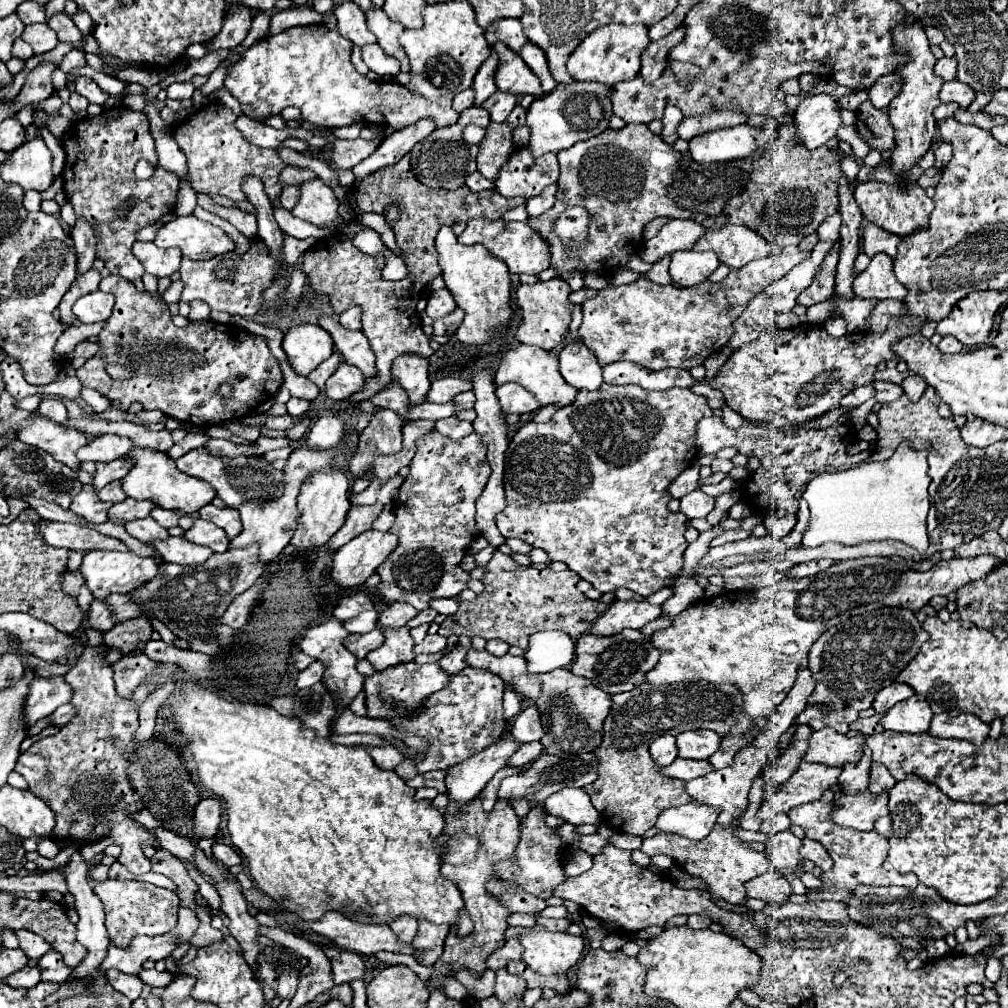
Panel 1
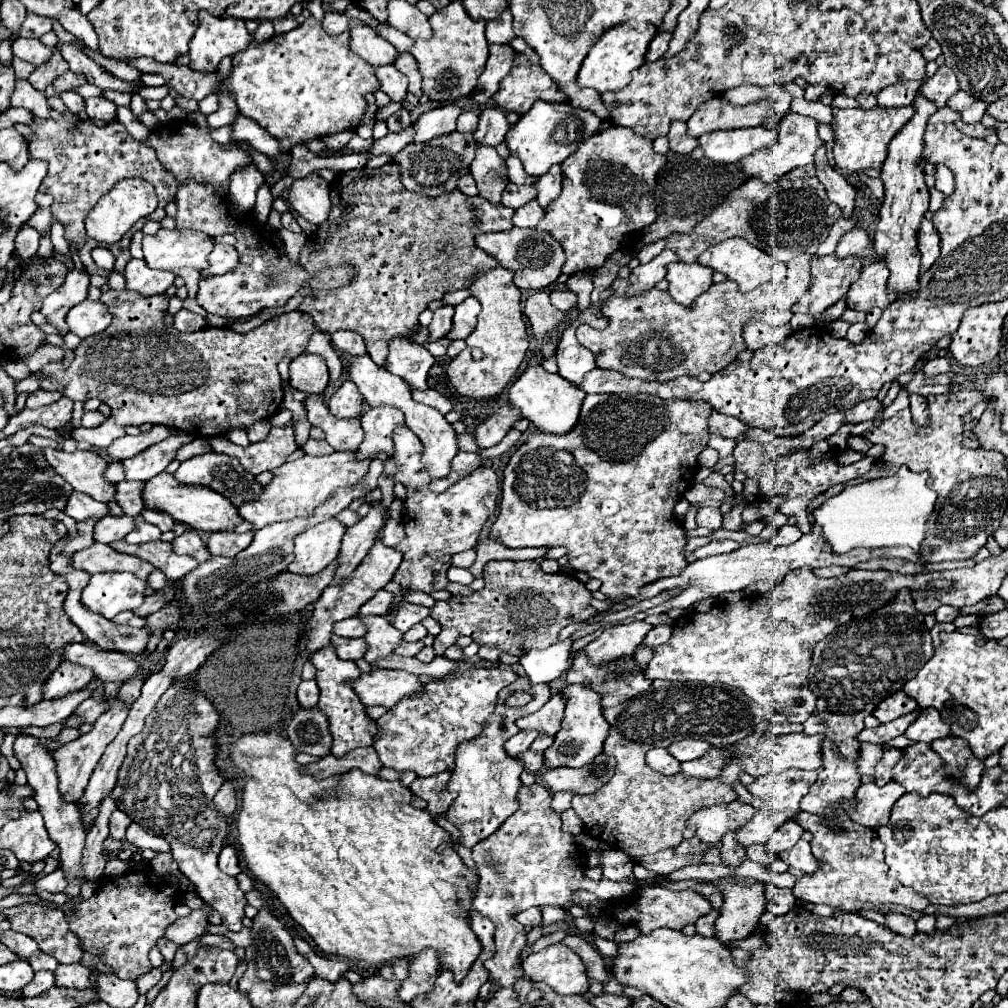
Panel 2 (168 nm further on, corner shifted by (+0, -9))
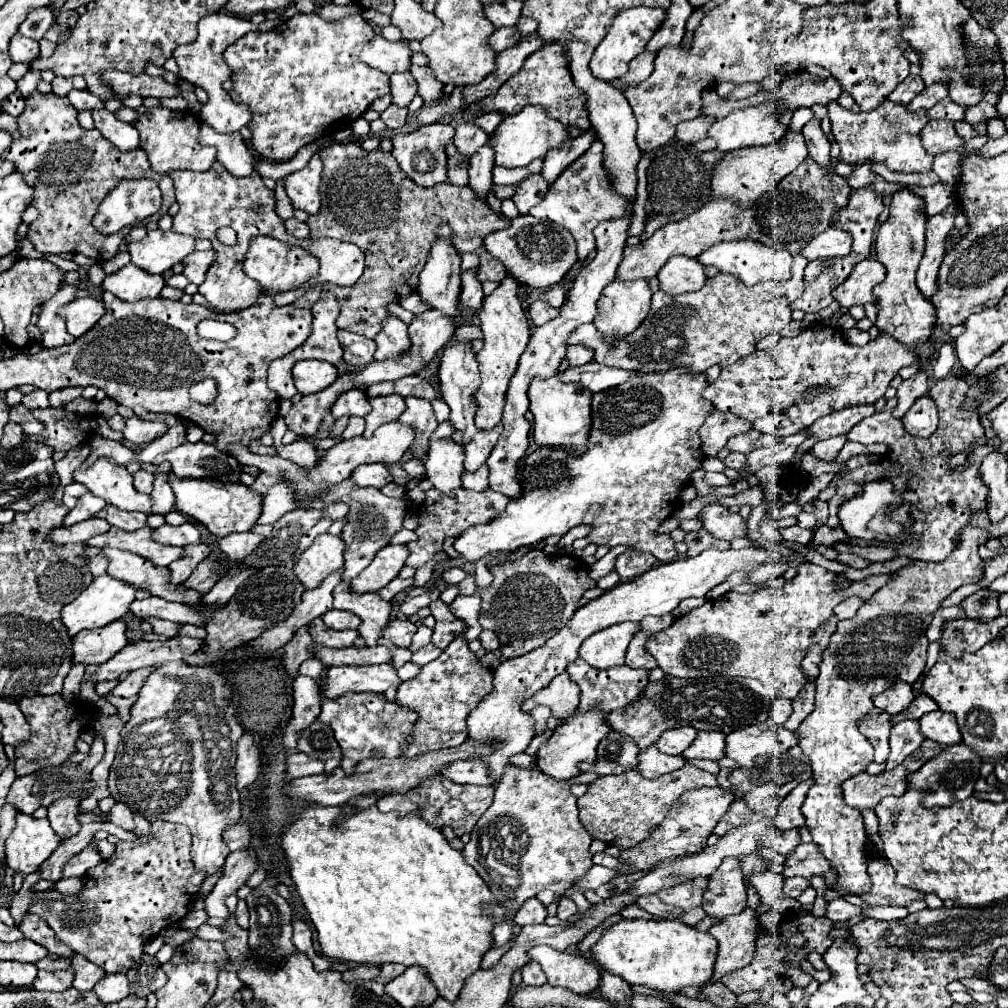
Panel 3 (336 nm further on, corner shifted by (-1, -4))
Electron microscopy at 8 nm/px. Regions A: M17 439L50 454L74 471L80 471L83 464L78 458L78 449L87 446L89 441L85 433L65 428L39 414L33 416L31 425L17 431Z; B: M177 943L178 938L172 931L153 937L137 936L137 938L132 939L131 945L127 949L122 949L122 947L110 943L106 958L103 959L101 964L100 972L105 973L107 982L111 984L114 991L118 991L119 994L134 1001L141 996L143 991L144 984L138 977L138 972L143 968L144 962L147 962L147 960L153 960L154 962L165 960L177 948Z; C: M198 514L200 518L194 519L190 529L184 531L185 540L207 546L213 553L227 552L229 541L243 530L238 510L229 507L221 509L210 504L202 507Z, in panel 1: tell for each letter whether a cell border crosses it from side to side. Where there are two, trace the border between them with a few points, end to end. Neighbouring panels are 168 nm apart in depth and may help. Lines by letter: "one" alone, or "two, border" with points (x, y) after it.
A: one
B: two, border (104, 972), (107, 969), (116, 968), (123, 972), (137, 975)
C: two, border (199, 518), (211, 521), (217, 525), (229, 540)

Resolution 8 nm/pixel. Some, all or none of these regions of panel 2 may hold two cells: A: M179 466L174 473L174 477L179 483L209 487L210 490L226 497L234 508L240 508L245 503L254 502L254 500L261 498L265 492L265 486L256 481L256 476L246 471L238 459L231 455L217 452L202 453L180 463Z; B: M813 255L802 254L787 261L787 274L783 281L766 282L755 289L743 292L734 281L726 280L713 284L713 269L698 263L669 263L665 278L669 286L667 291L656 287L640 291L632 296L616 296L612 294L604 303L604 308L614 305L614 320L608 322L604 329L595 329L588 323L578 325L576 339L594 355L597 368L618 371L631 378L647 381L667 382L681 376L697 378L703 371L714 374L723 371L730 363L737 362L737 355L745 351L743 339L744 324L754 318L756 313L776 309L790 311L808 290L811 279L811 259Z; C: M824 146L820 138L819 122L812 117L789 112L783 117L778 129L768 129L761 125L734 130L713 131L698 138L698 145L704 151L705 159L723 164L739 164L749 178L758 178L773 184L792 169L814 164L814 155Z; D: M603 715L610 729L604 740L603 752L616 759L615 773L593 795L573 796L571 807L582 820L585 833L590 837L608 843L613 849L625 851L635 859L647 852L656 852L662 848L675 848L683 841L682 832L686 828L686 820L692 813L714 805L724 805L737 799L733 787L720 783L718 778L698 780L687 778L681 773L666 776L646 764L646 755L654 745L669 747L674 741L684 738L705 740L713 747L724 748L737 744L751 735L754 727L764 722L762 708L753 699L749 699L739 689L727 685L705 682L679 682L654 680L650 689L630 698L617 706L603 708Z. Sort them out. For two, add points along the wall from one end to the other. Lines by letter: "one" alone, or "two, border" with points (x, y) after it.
A: one
B: two, border (713, 284), (689, 305), (675, 302), (667, 290)
C: two, border (778, 129), (777, 140), (771, 146), (755, 150), (738, 163)
D: one

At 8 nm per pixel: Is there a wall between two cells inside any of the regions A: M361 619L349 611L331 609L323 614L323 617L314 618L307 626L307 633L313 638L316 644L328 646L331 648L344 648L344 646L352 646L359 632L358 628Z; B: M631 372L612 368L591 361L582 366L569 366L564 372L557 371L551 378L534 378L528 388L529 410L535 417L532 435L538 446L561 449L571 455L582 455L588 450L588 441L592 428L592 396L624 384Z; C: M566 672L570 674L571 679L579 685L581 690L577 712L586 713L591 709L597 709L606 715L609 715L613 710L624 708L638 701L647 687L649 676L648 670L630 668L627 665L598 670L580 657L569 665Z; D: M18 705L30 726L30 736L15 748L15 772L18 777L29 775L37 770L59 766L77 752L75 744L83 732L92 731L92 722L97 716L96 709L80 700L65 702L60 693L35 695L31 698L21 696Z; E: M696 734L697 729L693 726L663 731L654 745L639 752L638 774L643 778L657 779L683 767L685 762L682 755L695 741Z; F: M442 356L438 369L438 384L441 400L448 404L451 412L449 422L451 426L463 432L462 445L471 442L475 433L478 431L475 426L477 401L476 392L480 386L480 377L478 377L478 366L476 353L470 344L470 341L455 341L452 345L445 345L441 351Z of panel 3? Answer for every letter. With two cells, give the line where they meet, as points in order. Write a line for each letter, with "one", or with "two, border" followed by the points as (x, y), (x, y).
A: two, border (322, 617), (322, 621), (333, 629), (355, 629)
B: two, border (556, 375), (560, 381), (579, 383), (592, 393)
C: one
D: one
E: two, border (653, 745), (664, 753), (681, 755)
F: one

